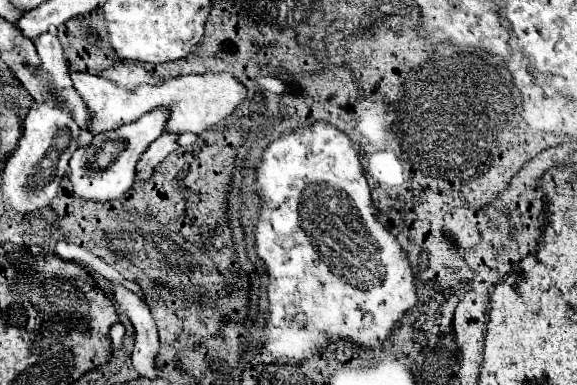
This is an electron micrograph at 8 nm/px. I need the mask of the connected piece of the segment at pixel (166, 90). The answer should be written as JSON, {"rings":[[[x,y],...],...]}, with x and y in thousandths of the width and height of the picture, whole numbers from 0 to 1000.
{"rings":[[[121,187],[125,218],[135,234],[135,244],[146,255],[149,275],[159,291],[156,343],[173,348],[184,338],[201,338],[211,322],[232,317],[246,296],[291,275],[298,301],[284,338],[302,338],[308,348],[336,343],[350,348],[354,338],[367,332],[392,301],[406,291],[409,275],[416,275],[426,260],[426,223],[409,208],[402,192],[378,187],[378,192],[319,192],[308,203],[284,208],[281,223],[243,223],[239,234],[211,234],[201,213],[187,213],[187,203],[173,203],[153,187]]]}

